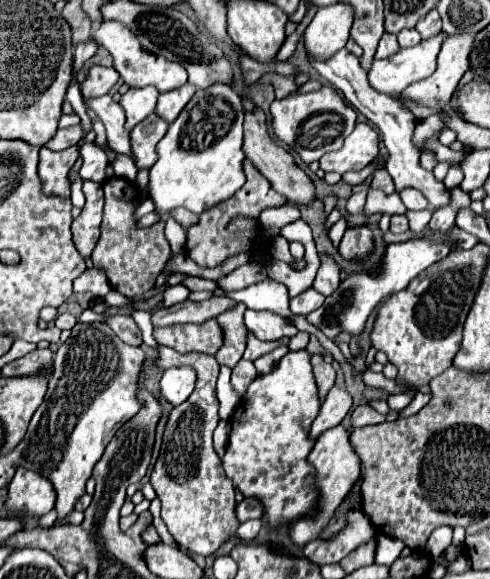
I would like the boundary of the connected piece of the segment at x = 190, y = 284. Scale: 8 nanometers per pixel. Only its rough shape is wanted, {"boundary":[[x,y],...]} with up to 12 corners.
{"boundary":[[188,277],[181,283],[191,292],[209,290],[225,294],[216,281]]}

